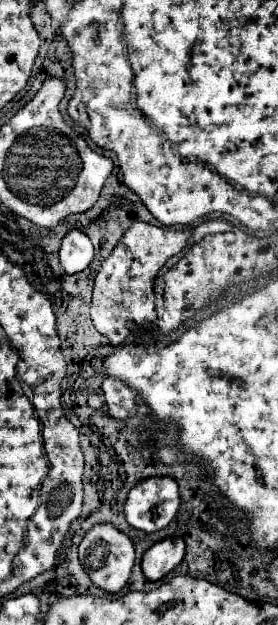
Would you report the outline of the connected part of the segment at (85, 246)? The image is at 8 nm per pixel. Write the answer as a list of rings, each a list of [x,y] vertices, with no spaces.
[[[69,230],[59,248],[59,262],[67,274],[83,272],[93,258],[93,244],[81,230]]]

